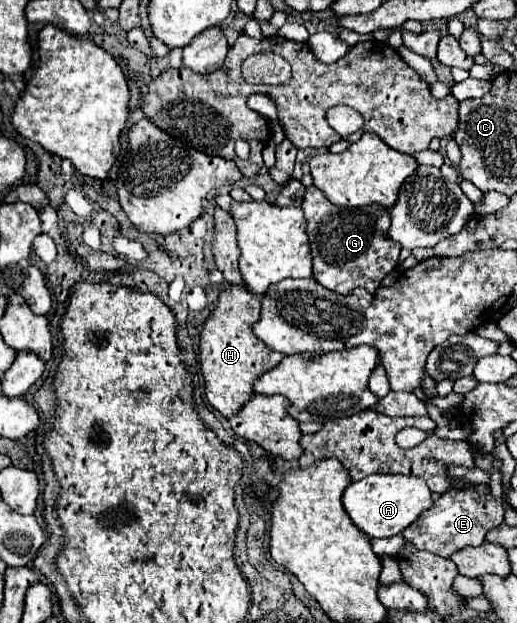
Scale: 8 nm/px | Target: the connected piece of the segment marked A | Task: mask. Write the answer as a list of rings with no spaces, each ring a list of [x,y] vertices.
[[[372,474],[358,482],[352,482],[344,496],[342,504],[348,512],[350,520],[370,538],[390,538],[408,528],[424,510],[432,506],[432,492],[428,486],[416,476],[388,476],[388,474]]]

